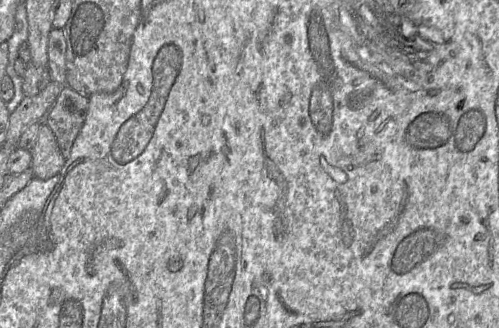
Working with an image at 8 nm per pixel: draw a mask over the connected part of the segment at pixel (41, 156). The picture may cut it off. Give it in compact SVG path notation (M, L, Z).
M46 123L41 124L37 141L30 152L30 168L34 177L47 180L60 174L66 159L60 151L54 133Z

